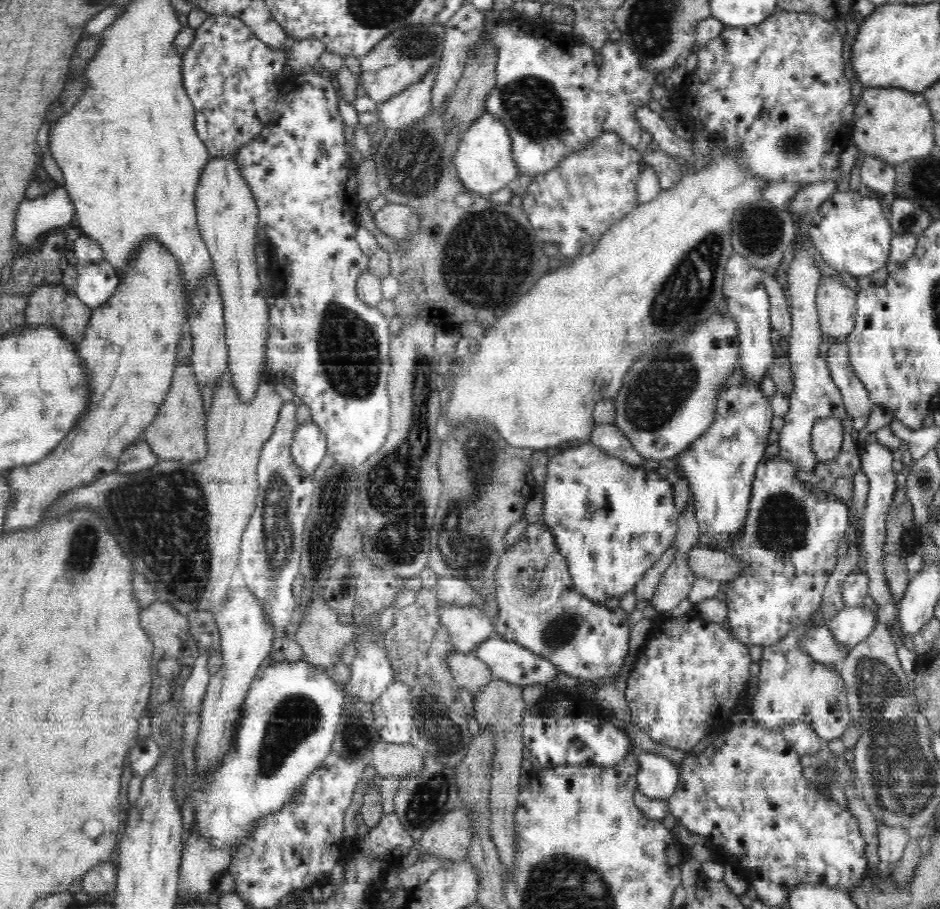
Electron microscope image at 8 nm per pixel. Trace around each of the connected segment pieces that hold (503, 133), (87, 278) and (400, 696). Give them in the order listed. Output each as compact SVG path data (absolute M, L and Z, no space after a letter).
M490 111L480 114L480 118L476 118L462 134L455 154L455 167L464 190L475 192L485 198L492 192L502 190L519 174L513 161L511 135L508 134L504 123Z
M105 261L80 265L74 294L90 308L98 308L116 293L119 282L115 270Z
M392 680L373 705L379 739L388 743L410 743L412 729L411 688L399 680Z

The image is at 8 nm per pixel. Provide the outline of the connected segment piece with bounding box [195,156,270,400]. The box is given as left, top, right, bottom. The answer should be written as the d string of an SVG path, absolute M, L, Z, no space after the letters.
M212 156L204 172L200 174L200 182L196 186L195 207L197 212L198 231L208 248L211 257L211 267L214 268L215 278L220 284L220 299L224 302L223 319L225 322L225 338L228 349L228 371L235 390L239 391L239 398L250 399L256 394L260 376L265 370L266 342L268 342L268 320L270 320L270 306L266 302L263 288L258 279L258 264L256 252L256 232L259 228L258 207L252 196L251 187L247 185L239 171L238 162L222 160Z

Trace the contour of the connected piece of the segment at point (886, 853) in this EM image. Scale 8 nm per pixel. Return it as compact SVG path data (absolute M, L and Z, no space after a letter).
M883 824L878 825L877 837L880 840L878 855L882 865L896 863L904 855L911 837L908 835L912 830L904 827L890 827Z

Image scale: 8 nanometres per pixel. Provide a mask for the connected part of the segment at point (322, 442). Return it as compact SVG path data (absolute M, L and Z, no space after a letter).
M313 420L300 424L292 439L290 448L294 462L312 478L327 454L326 441L325 434Z

